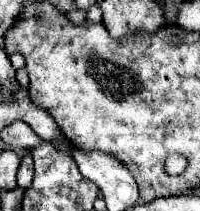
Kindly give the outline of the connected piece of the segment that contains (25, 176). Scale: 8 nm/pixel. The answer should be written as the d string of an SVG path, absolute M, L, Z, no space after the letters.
M26 156L21 160L19 166L19 173L17 173L17 185L19 185L21 189L27 189L31 186L33 175L33 159L30 156Z

